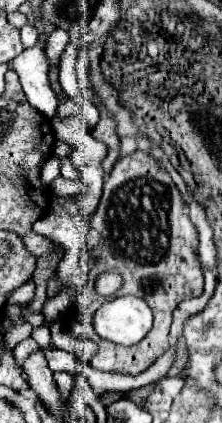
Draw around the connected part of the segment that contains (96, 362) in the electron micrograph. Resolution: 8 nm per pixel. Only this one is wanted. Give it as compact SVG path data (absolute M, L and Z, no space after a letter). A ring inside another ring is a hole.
M136 151L122 157L110 177L104 181L104 193L96 213L90 217L88 225L88 245L92 247L96 261L90 267L90 277L86 285L78 291L74 311L78 317L68 323L68 329L84 339L98 345L98 353L92 357L90 367L100 371L122 371L138 375L146 371L168 347L168 331L172 323L172 311L184 297L198 297L202 293L202 269L196 257L196 229L184 215L184 201L168 177L168 173L148 155ZM106 269L120 269L124 275L124 287L120 293L134 293L142 297L152 313L154 325L146 337L130 347L104 341L94 333L92 315L104 303L104 297L96 295L94 279Z

